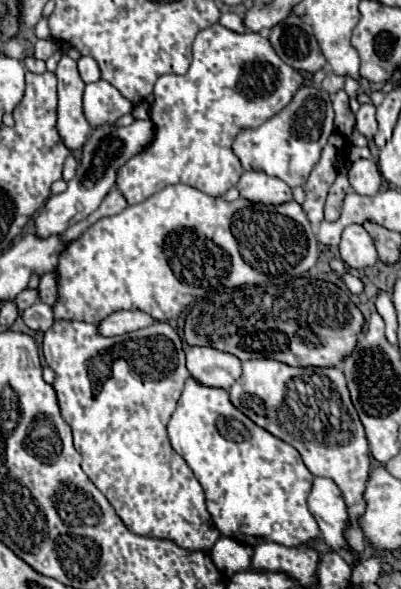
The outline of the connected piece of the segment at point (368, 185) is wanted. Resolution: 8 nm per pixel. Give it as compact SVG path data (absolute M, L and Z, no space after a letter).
M358 159L348 171L348 181L358 195L376 195L382 183L382 175L372 159Z

